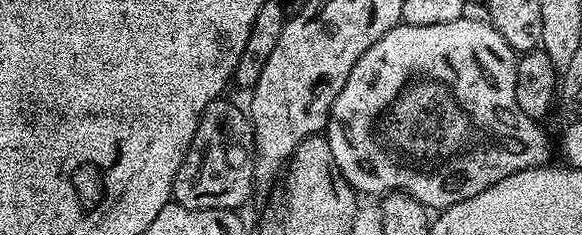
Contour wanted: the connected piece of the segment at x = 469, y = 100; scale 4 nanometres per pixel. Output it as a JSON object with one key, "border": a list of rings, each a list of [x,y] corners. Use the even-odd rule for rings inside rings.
{"border":[[[469,18],[447,21],[447,25],[411,25],[402,21],[383,37],[379,37],[379,41],[375,41],[375,45],[371,45],[371,49],[367,49],[367,53],[363,53],[359,61],[355,61],[355,69],[351,69],[347,85],[343,85],[343,89],[339,89],[339,97],[335,97],[327,128],[331,157],[335,157],[335,165],[354,191],[365,197],[384,197],[390,191],[402,191],[415,197],[415,201],[422,203],[426,209],[440,213],[459,201],[467,201],[467,197],[475,197],[475,193],[483,193],[483,189],[503,181],[503,177],[511,177],[515,171],[540,167],[548,160],[545,158],[549,155],[549,143],[541,132],[542,124],[514,107],[515,52],[507,45],[507,41],[503,41],[503,37],[493,28],[492,23],[484,18]]]}

